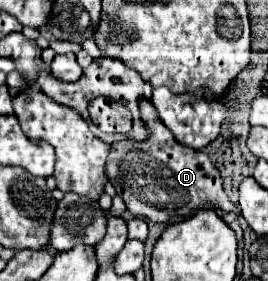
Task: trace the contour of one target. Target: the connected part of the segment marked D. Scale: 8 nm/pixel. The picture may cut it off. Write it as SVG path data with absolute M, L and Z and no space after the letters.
M139 99L141 119L145 129L149 131L147 139L121 139L111 145L111 153L107 157L107 177L115 185L117 195L123 197L127 209L133 217L145 217L155 223L167 223L173 219L185 219L195 209L223 209L231 211L239 217L239 207L229 201L223 191L221 175L209 161L205 151L197 151L185 147L171 137L171 131L159 121L155 107L149 99Z

